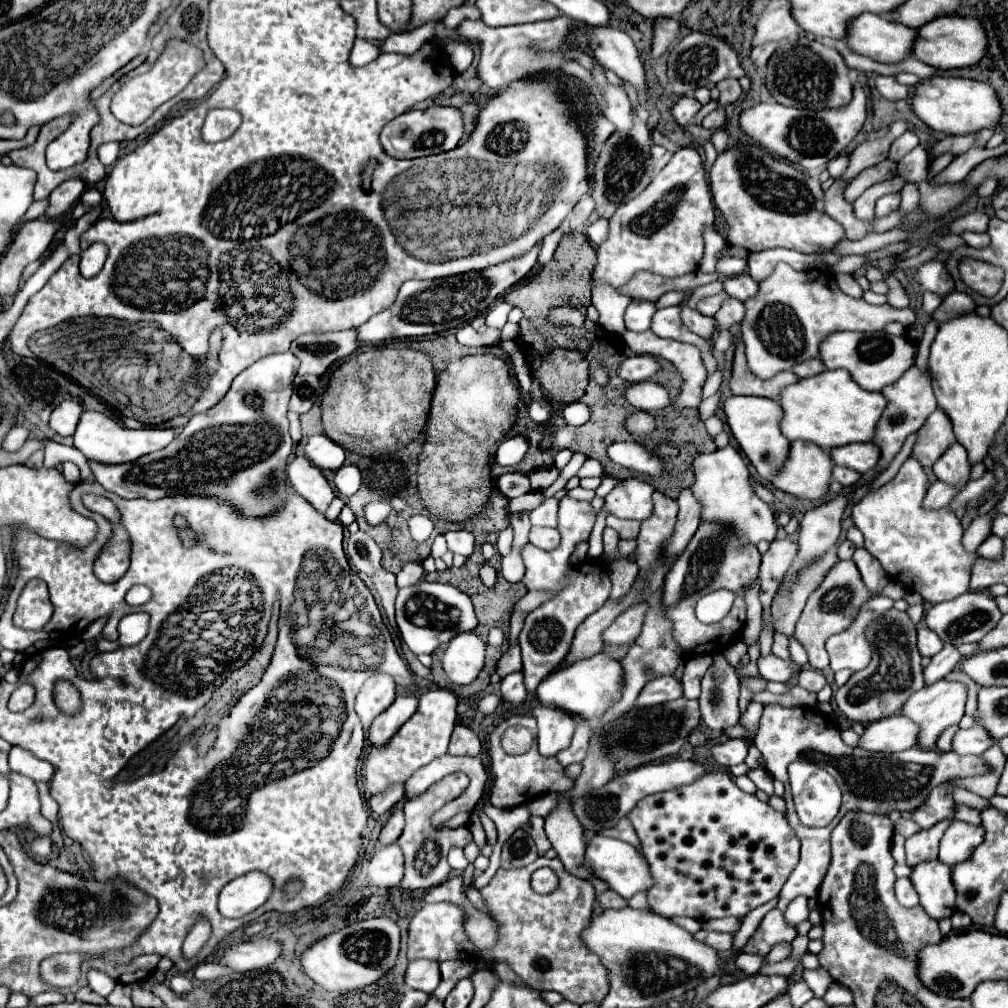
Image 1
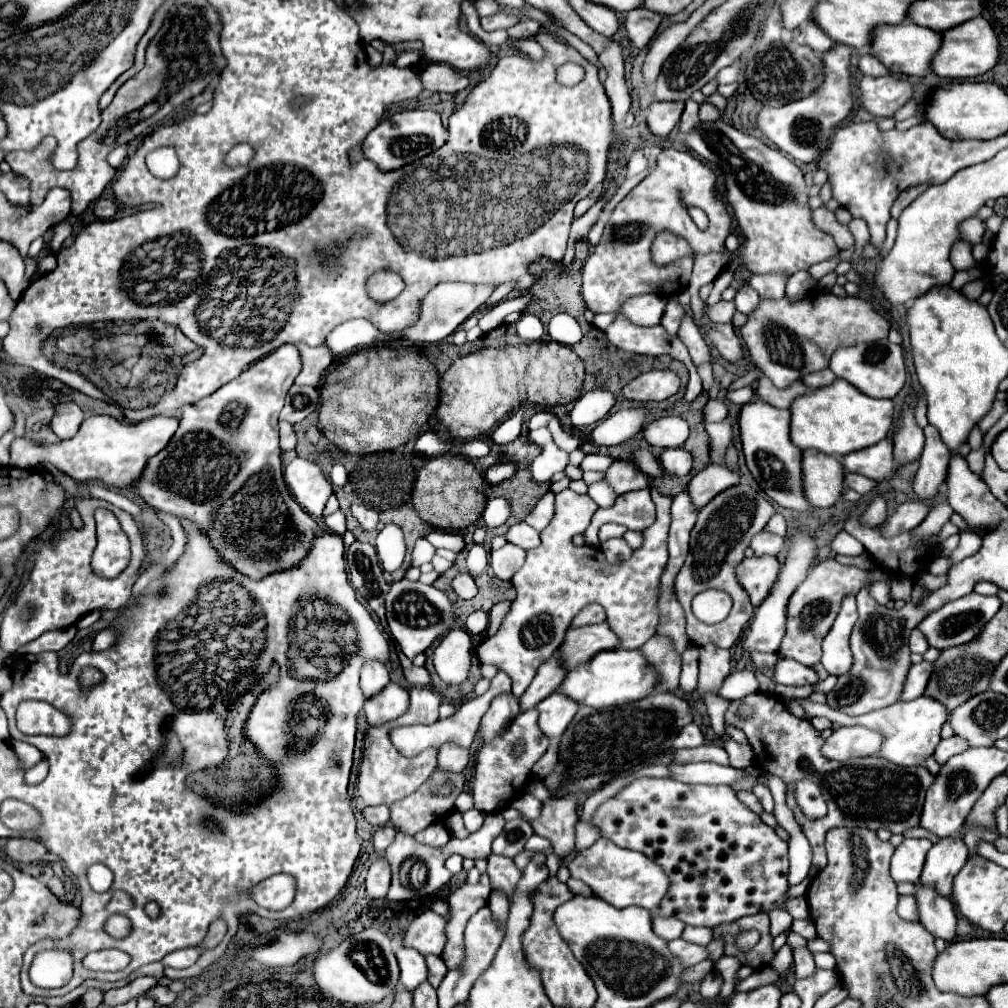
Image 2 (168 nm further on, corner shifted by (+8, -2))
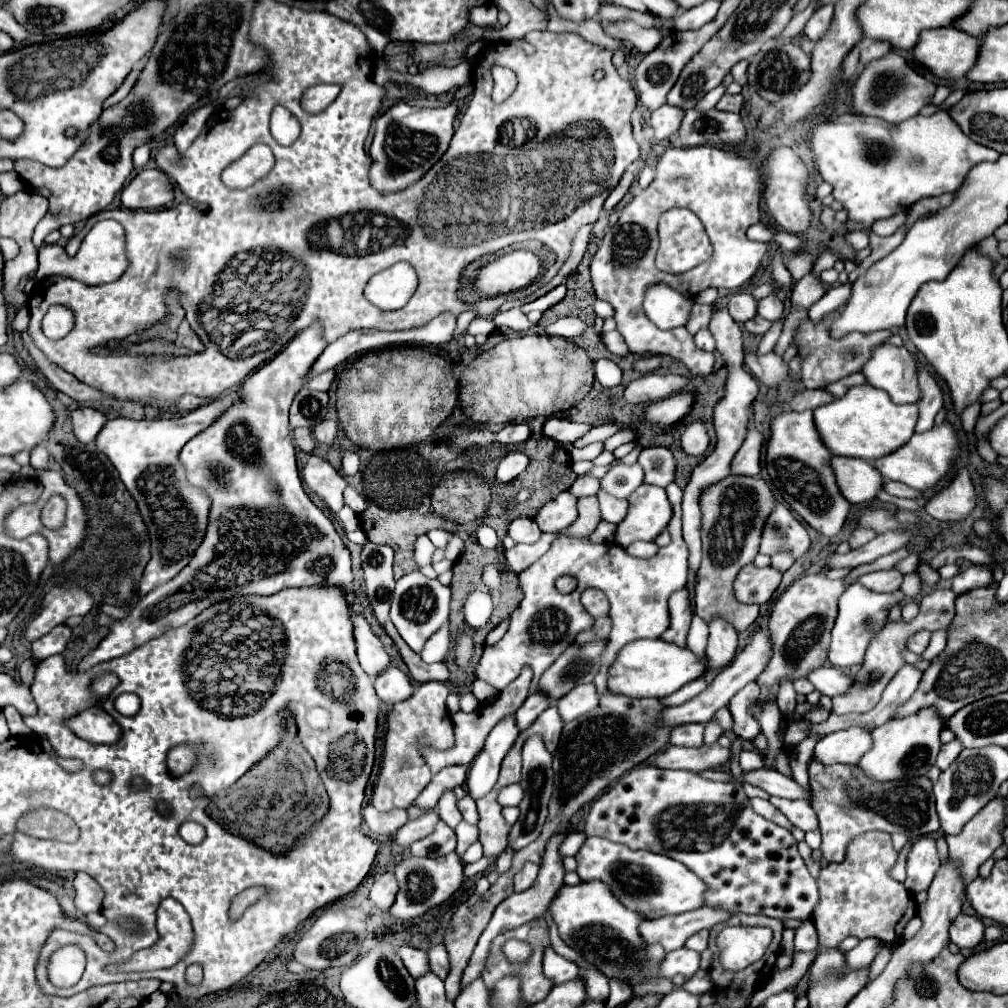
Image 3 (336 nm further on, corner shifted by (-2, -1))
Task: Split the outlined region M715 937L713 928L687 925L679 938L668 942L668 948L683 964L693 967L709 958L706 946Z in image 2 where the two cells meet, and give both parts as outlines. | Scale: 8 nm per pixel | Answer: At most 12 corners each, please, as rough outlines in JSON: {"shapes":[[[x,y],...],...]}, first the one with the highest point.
{"shapes":[[[687,925],[681,937],[707,946],[716,937],[713,928]],[[681,936],[668,942],[687,967],[709,958],[706,946]]]}

